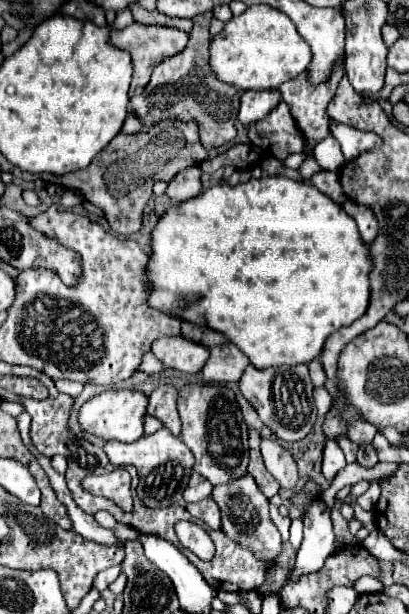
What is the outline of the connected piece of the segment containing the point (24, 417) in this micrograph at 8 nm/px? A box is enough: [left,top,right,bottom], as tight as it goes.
[16,411,32,449]

